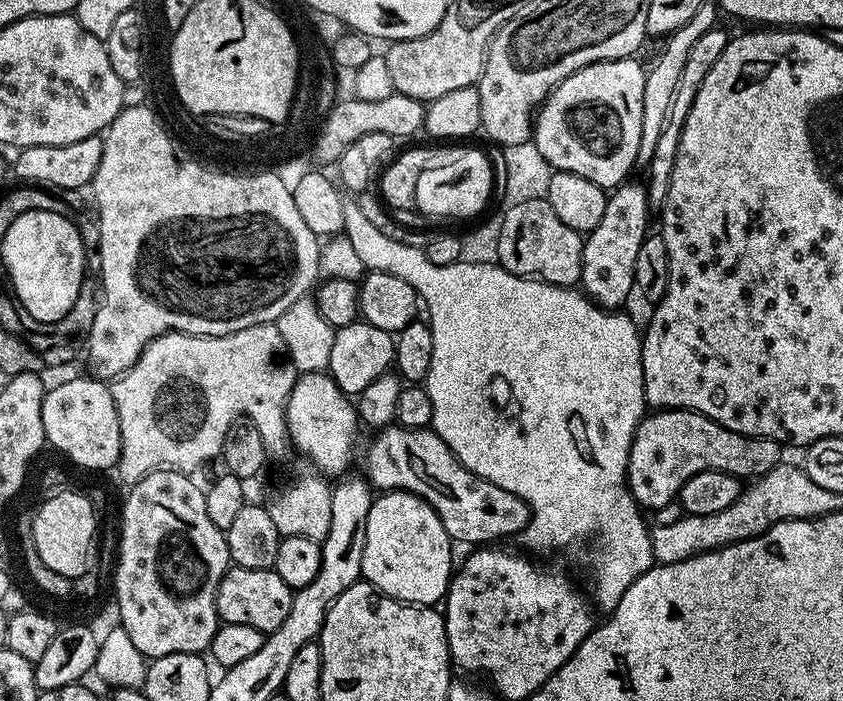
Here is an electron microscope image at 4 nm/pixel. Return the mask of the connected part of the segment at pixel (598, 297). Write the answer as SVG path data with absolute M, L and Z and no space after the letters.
M625 182L611 189L606 202L606 214L602 214L602 222L587 233L582 250L582 274L579 287L585 296L594 304L609 310L620 310L625 307L628 295L633 295L634 258L638 258L638 250L645 236L649 235L648 189L643 183Z

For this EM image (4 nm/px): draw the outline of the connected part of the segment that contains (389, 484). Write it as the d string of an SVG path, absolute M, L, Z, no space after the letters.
M389 426L379 429L364 452L363 475L373 489L385 492L413 492L442 518L446 534L457 545L488 546L500 542L503 536L519 537L530 522L530 506L518 494L494 486L486 478L466 470L462 462L442 442L431 427L402 428Z

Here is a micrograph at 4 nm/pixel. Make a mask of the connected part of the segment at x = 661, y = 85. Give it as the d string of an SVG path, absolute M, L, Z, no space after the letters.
M706 2L698 6L694 18L690 18L686 26L682 26L663 41L664 49L657 54L652 68L650 64L645 71L642 86L642 142L638 142L638 158L635 167L637 173L647 173L650 158L654 158L658 137L662 135L662 126L666 126L666 114L670 114L670 102L674 99L674 90L678 87L678 78L682 74L682 69L686 67L686 58L690 54L690 49L694 47L694 42L698 42L698 38L702 38L706 30L717 27L716 12L718 13L718 8L715 3Z

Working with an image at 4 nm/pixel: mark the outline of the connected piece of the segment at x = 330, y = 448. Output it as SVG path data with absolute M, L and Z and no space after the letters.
M327 371L305 372L297 375L296 385L290 390L288 405L284 411L284 421L288 427L289 441L300 452L308 455L308 460L317 473L323 474L328 478L336 478L341 474L347 473L348 459L352 456L352 447L356 444L356 435L362 432L361 425L358 423L355 403L332 381L331 375Z

